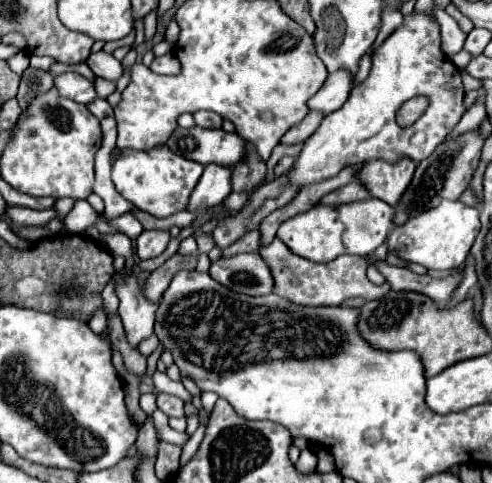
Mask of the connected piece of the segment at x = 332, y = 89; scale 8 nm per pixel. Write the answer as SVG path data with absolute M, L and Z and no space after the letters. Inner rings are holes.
M345 69L333 71L323 83L323 87L317 91L317 95L309 99L309 109L323 111L325 115L329 115L339 107L343 107L353 87L355 87L355 75L351 71L345 71Z

